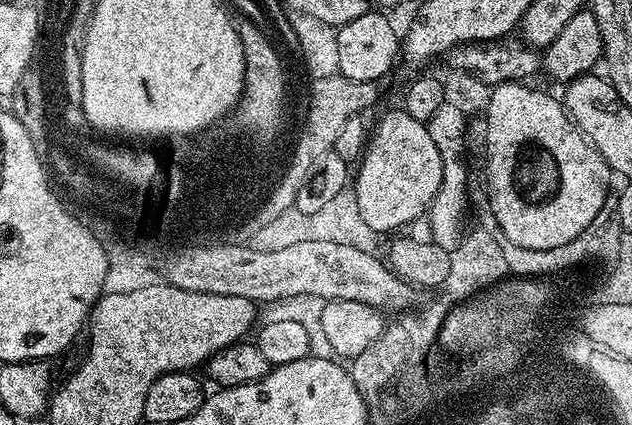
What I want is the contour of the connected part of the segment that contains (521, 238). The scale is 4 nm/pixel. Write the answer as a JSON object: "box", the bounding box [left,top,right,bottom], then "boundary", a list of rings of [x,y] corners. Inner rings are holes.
{"box":[485,81,613,252],"boundary":[[[522,81],[499,83],[490,91],[485,103],[485,109],[487,109],[485,117],[488,124],[487,172],[492,210],[496,213],[497,221],[504,229],[509,240],[528,252],[531,249],[558,248],[581,236],[581,232],[589,227],[589,224],[593,221],[593,216],[597,215],[597,212],[605,203],[608,193],[612,189],[611,178],[613,179],[613,172],[607,167],[607,161],[584,138],[583,133],[576,130],[575,123],[572,122],[567,111],[563,109],[562,101],[556,95],[554,98],[553,95],[546,94],[543,90],[534,90],[533,87],[527,85],[531,84],[524,84]]]}

